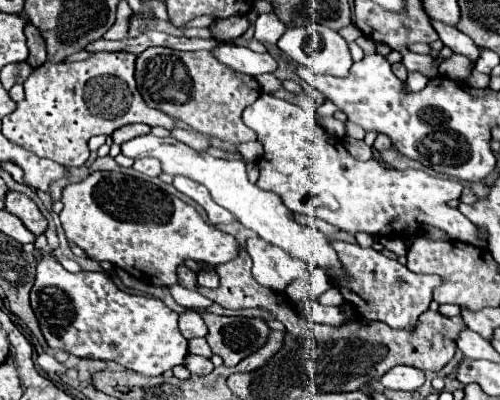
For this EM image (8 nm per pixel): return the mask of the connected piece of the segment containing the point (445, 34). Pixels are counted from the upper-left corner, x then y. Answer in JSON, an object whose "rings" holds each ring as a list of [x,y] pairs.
{"rings":[[[433,20],[433,26],[435,26],[435,32],[439,34],[439,40],[449,46],[455,54],[463,54],[471,60],[471,68],[475,66],[477,62],[477,56],[479,56],[479,48],[475,46],[475,42],[465,36],[463,32],[459,32],[455,26],[447,26],[447,24],[441,24],[439,20]]]}

